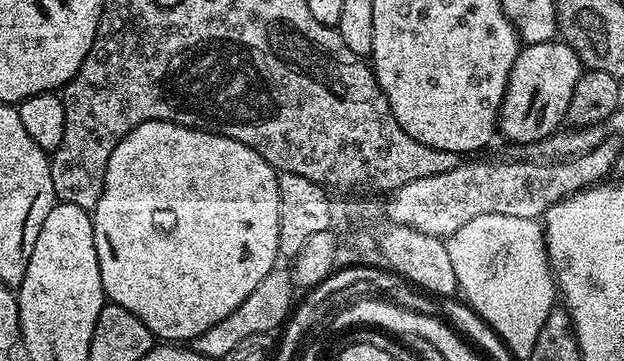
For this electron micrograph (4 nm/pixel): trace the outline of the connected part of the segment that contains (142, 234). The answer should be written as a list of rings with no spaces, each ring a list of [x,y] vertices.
[[[165,120],[142,122],[137,128],[130,130],[130,134],[126,134],[126,138],[122,138],[122,142],[118,142],[118,146],[114,146],[114,154],[110,154],[110,162],[106,166],[102,198],[98,198],[98,206],[91,213],[91,218],[92,225],[94,226],[94,246],[98,250],[98,270],[102,274],[102,286],[104,287],[105,297],[111,303],[130,310],[130,314],[134,314],[152,331],[153,337],[160,339],[161,336],[164,339],[161,341],[164,342],[195,341],[197,336],[202,336],[206,330],[210,330],[210,326],[222,322],[222,318],[226,318],[234,310],[238,310],[238,306],[242,306],[242,302],[246,302],[246,298],[250,298],[250,290],[254,290],[254,286],[258,286],[258,282],[262,282],[262,278],[266,278],[266,274],[270,274],[270,270],[277,267],[278,257],[280,256],[280,247],[278,246],[278,173],[276,169],[268,165],[266,158],[262,158],[262,154],[250,150],[250,146],[246,146],[234,138],[226,138],[216,132],[203,132],[201,128],[187,128],[181,124],[166,122]]]

